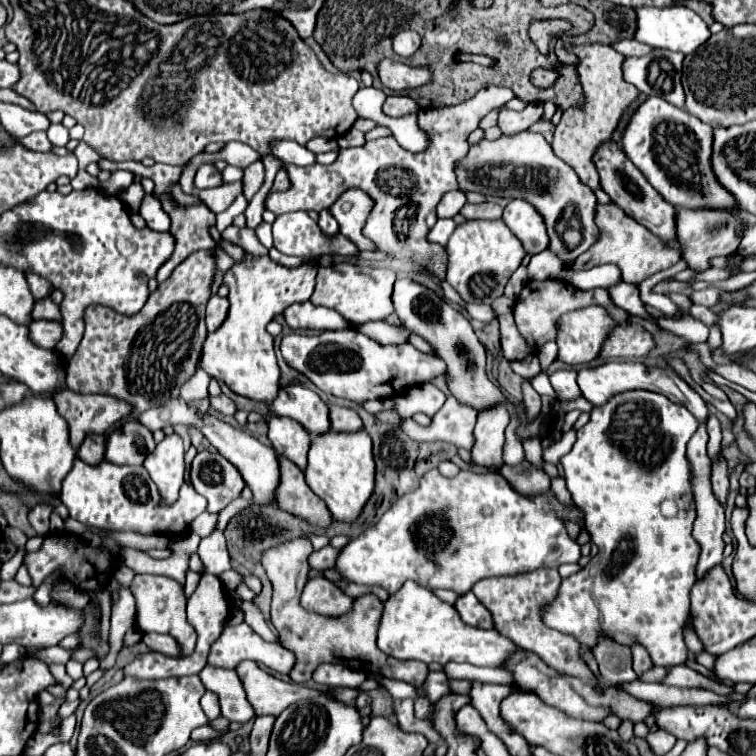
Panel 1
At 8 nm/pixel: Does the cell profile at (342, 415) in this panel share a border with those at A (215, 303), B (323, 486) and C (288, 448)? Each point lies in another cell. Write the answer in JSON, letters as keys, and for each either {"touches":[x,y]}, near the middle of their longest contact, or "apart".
{"A":"apart","B":{"touches":[347,432]},"C":"apart"}

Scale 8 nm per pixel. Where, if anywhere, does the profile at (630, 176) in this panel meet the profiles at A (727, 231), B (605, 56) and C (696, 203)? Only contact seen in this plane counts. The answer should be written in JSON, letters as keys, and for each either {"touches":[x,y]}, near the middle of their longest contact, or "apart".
{"A":{"touches":[676,223]},"B":{"touches":[596,164]},"C":{"touches":[646,178]}}

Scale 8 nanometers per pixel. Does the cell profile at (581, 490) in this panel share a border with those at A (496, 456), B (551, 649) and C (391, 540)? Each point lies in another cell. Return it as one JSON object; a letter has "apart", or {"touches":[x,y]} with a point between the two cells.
{"A":"apart","B":{"touches":[558,628]},"C":{"touches":[581,512]}}

